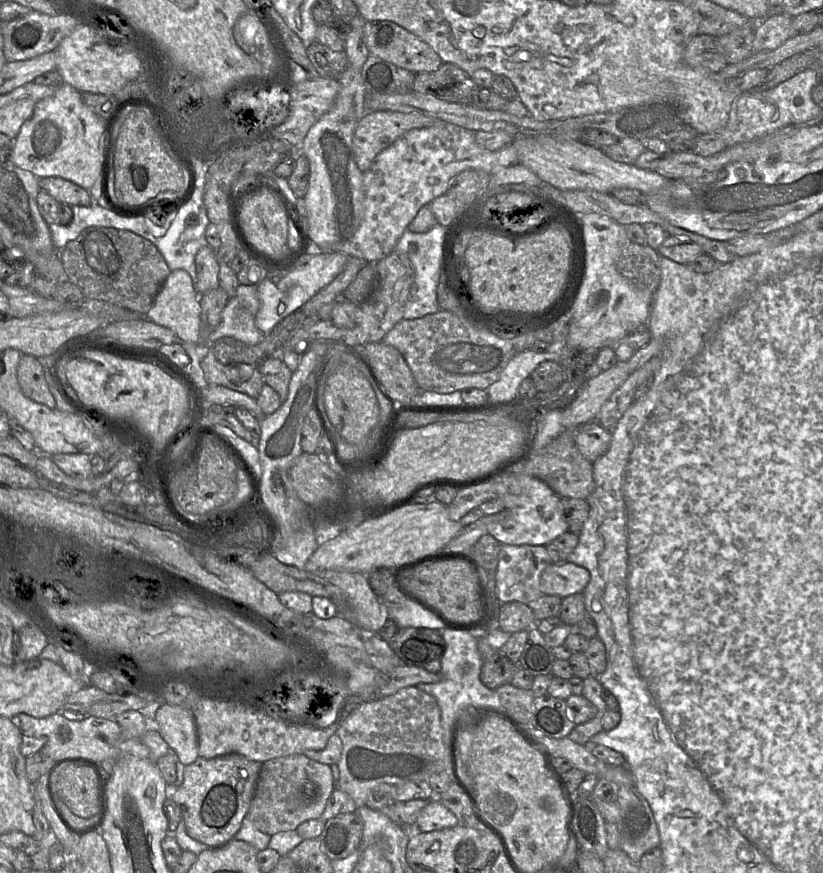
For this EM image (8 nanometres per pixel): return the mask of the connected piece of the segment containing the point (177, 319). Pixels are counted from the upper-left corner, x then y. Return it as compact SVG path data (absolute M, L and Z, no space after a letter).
M183 269L171 270L145 317L158 325L171 329L178 339L197 344L199 343L201 316L199 298L200 295L190 275Z

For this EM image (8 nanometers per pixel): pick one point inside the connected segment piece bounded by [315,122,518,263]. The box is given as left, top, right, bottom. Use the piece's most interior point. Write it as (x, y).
(418, 167)

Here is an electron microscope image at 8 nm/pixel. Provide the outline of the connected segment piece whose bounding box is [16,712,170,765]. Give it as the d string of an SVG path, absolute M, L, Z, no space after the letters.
M61 712L44 718L35 718L25 713L20 713L16 717L20 722L22 735L47 737L47 743L40 751L53 761L73 757L99 765L105 759L116 760L120 755L135 755L156 762L170 751L169 745L157 730L148 730L141 738L124 740L116 720L87 716L81 721L73 721L65 718Z

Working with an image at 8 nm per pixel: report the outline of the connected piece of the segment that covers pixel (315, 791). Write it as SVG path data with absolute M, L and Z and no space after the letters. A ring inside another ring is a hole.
M303 754L273 758L261 765L248 816L259 831L270 836L296 830L301 823L321 817L335 785L330 765Z

